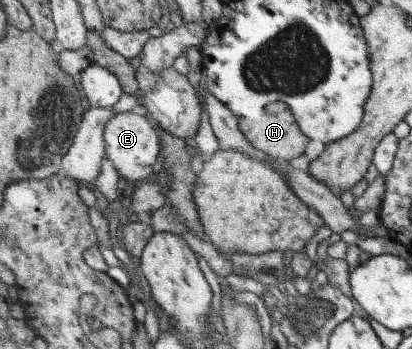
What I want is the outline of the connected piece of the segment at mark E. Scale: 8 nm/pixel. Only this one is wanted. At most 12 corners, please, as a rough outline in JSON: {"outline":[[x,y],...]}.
{"outline":[[115,113],[104,155],[126,180],[146,179],[163,149],[148,115]]}

